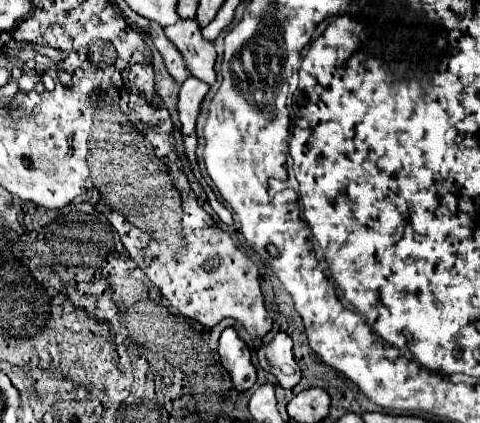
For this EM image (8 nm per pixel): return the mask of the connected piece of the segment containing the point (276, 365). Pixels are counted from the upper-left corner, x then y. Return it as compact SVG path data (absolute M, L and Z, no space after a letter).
M277 333L275 339L257 351L259 365L275 375L283 389L295 387L301 379L301 371L293 359L293 341L287 333Z

